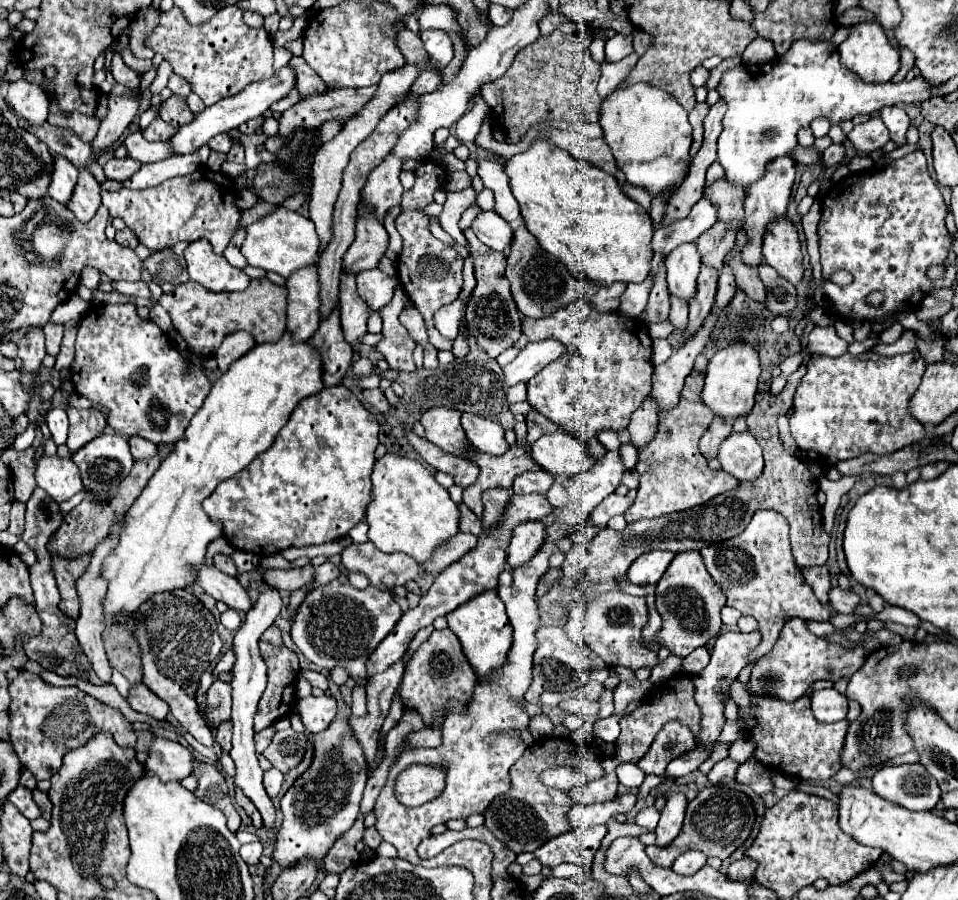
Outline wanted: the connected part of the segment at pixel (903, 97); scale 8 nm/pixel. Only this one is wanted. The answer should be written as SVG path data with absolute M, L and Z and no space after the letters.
M799 39L785 55L775 57L771 63L741 65L723 73L717 91L727 101L727 113L719 135L719 163L725 167L725 177L731 183L751 185L763 175L767 161L793 151L797 131L815 117L829 117L837 125L859 113L871 115L881 111L885 105L921 105L921 101L935 97L933 89L937 87L921 75L901 83L869 85L839 63L837 47L829 41Z

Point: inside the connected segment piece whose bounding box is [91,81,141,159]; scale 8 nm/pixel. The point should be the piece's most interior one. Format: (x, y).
(122, 102)

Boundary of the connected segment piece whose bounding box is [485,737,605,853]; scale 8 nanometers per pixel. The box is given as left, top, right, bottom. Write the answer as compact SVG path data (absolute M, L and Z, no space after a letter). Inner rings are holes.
M549 737L535 741L531 747L525 749L523 757L511 767L511 789L491 801L491 805L485 811L485 825L487 829L503 841L509 849L515 853L523 851L535 851L551 837L557 837L565 831L571 831L569 825L569 809L575 805L571 795L561 789L551 789L541 783L541 773L549 767L571 767L577 771L583 771L583 777L599 779L605 775L601 769L603 757L593 749L577 749L573 741L567 741L565 737Z

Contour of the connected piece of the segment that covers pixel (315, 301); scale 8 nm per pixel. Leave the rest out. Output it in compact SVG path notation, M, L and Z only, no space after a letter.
M319 263L297 269L287 279L287 331L293 335L293 341L307 341L319 327L321 283L317 281L317 265Z

